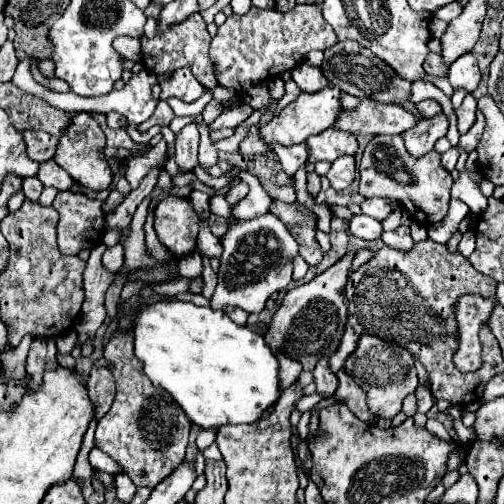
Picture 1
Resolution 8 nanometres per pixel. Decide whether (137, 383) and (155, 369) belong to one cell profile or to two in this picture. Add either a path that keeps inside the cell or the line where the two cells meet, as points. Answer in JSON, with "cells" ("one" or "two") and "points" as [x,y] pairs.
{"cells":"two","points":[[129,331],[132,332],[135,358],[143,365],[147,378],[155,386],[167,391],[167,394],[170,394],[172,399],[182,407],[186,415]]}

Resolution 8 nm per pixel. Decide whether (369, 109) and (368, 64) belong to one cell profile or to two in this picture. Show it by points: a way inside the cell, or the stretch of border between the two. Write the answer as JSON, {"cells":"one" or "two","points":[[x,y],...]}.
{"cells":"two","points":[[360,98],[372,98],[383,104],[399,105],[400,107],[404,107],[406,111],[409,111],[417,119],[417,121]]}

